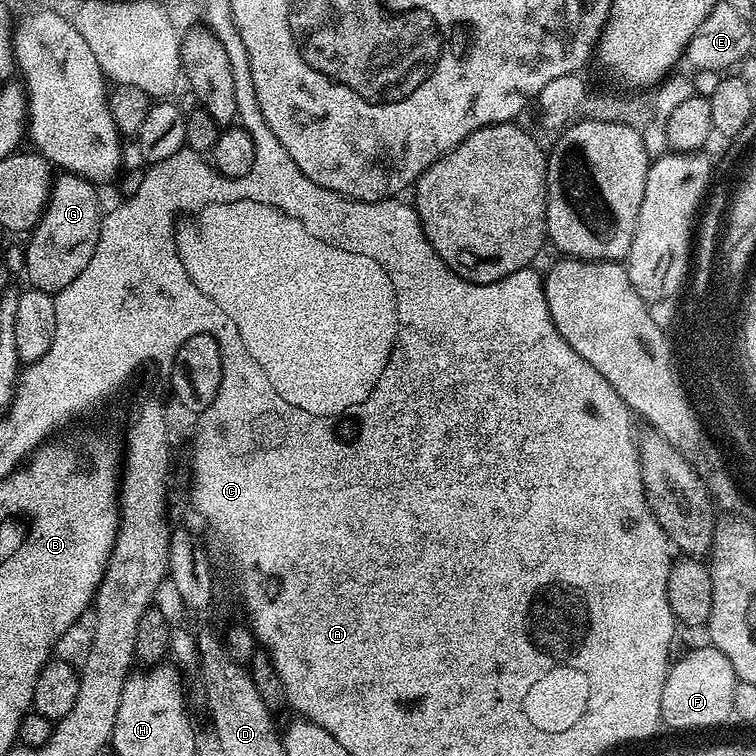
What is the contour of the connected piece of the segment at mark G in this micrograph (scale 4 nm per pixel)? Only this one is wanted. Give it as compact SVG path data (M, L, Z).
M60 174L53 179L44 215L27 237L28 248L23 249L24 272L31 287L55 294L86 270L90 258L94 258L94 246L98 246L102 219L100 196L96 192L99 192L97 185L84 176Z

